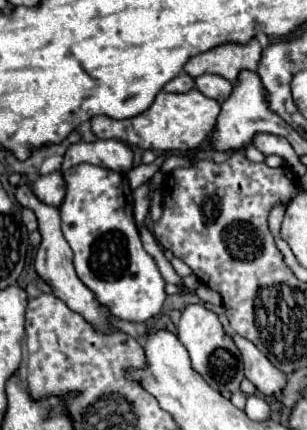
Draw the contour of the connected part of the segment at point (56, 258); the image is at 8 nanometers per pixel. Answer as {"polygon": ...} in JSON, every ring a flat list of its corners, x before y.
{"polygon":[[18,185,16,187,16,201,22,205,22,207,28,207,34,211,36,219,38,219,38,231,42,235,42,243,38,247,38,253,36,253,36,261,34,261,34,267,36,267,36,273,52,287,54,295,60,297,72,311,80,313,86,321,90,321,92,325,96,325,100,331,110,331,110,325,108,325,108,319,106,315,102,315,100,311,100,305,96,303,94,299,94,293,76,277,76,271,74,271,74,265,72,265,72,249,70,245,66,243,62,231,60,231,60,213,56,207,50,207,46,203,42,203,28,185]]}

